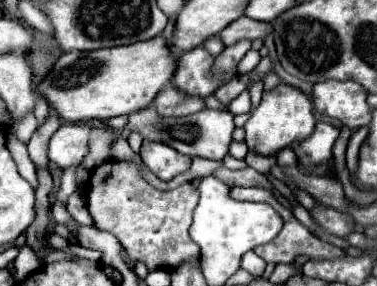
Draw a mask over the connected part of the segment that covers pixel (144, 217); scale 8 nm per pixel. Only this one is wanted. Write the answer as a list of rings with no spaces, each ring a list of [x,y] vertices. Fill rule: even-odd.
[[[106,162],[92,172],[86,198],[96,228],[114,232],[134,264],[142,260],[148,270],[176,268],[180,262],[200,254],[200,248],[188,236],[192,212],[198,202],[198,192],[192,182],[184,182],[176,190],[160,192],[140,176],[138,166]]]

